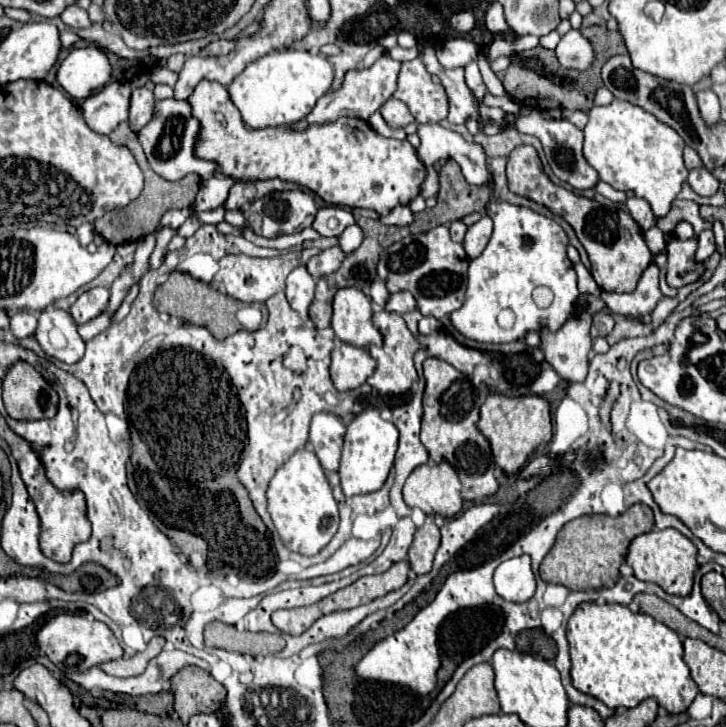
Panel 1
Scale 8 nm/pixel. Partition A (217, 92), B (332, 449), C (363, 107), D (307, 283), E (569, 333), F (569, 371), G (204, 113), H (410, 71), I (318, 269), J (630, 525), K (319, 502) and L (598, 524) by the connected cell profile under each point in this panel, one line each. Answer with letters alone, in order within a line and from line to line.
A G
B
C
D
E F
H
I
J L
K

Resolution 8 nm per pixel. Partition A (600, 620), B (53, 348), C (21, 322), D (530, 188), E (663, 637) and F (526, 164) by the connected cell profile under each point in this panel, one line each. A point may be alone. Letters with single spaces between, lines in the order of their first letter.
A E
B
C
D F

